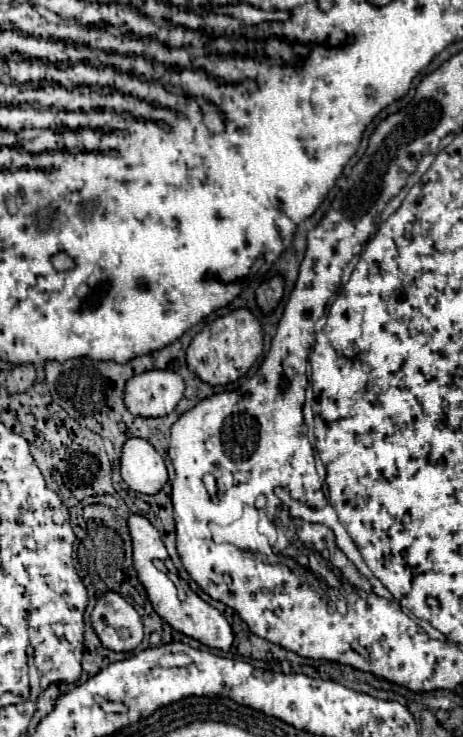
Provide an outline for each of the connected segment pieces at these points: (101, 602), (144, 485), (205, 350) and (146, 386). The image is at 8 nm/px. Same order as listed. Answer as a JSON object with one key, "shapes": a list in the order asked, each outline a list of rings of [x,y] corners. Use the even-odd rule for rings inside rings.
{"shapes":[[[[104,592],[98,598],[90,622],[100,642],[116,652],[130,652],[144,638],[144,626],[138,612],[118,592]]],[[[132,438],[124,444],[120,474],[128,488],[140,494],[156,494],[168,480],[164,458],[140,438]]],[[[238,308],[232,314],[216,318],[194,336],[194,340],[186,350],[186,366],[202,382],[216,386],[236,382],[260,358],[260,354],[262,354],[262,328],[250,310]]],[[[152,370],[130,378],[124,384],[128,412],[144,418],[170,414],[184,394],[184,380],[168,370]]]]}

